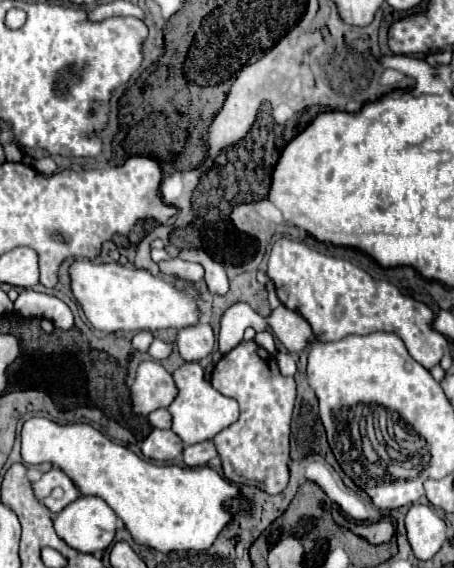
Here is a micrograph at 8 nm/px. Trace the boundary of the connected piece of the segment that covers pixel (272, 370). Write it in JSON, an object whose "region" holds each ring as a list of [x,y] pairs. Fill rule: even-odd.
{"region":[[[241,342],[213,370],[213,388],[235,398],[241,406],[237,422],[221,430],[213,442],[223,462],[223,474],[235,484],[249,484],[279,494],[289,482],[289,434],[295,404],[295,380],[283,376],[273,356],[255,342]]]}

